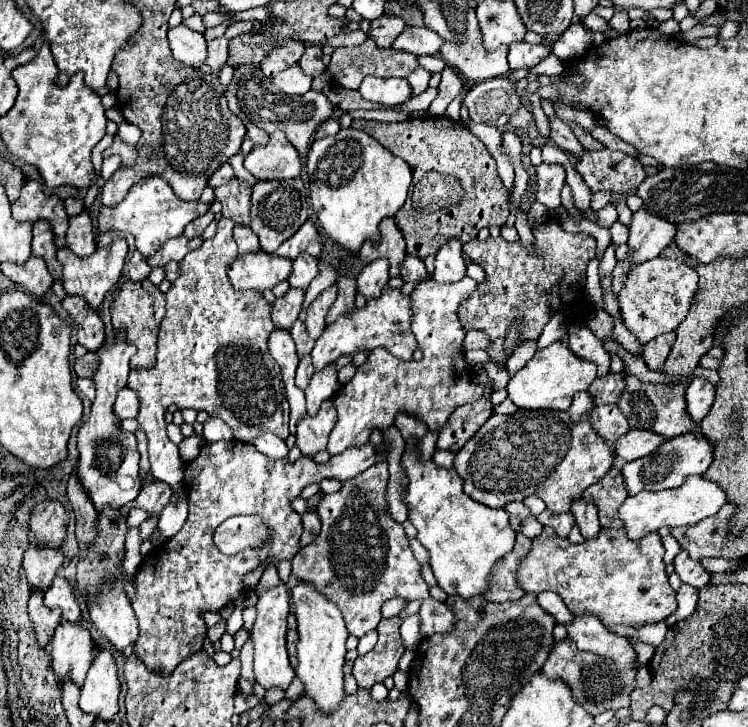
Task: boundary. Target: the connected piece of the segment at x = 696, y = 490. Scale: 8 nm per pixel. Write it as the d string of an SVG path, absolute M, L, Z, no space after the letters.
M691 475L681 487L677 489L665 489L665 491L641 491L639 495L627 497L627 501L619 509L619 517L625 523L629 539L639 539L651 531L661 529L663 525L679 527L679 525L693 525L699 523L705 517L715 515L723 505L727 503L727 497L723 489L711 481L707 481L703 475Z

